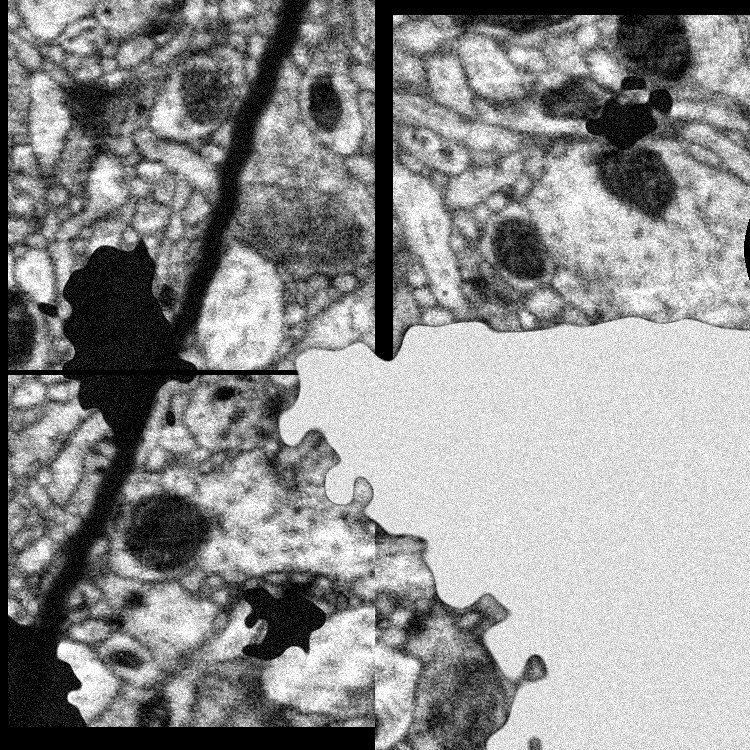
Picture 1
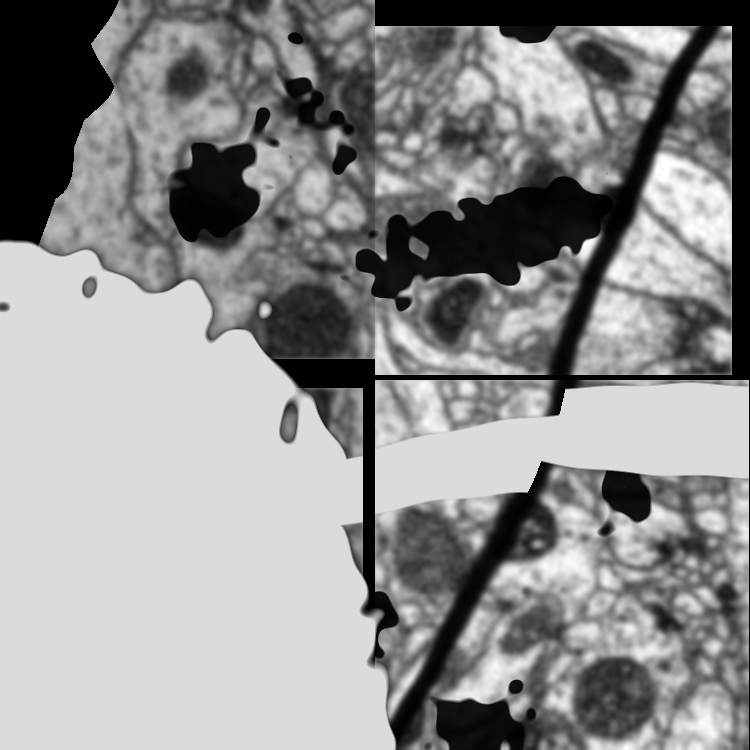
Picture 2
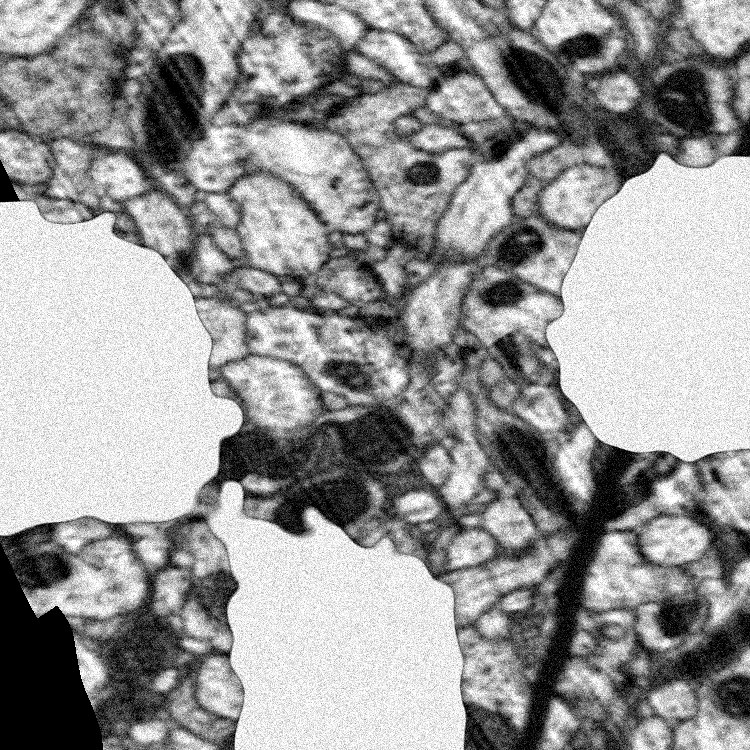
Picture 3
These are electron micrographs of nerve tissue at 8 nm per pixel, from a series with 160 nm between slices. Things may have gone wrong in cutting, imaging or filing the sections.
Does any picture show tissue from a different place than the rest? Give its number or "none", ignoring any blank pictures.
3

